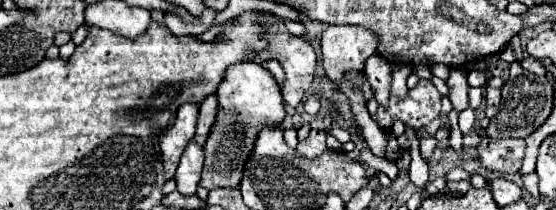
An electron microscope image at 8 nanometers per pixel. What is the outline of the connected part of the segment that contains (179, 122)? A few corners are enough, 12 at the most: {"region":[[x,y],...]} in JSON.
{"region":[[198,102],[178,108],[162,134],[164,176],[176,172],[186,144],[196,134]]}

